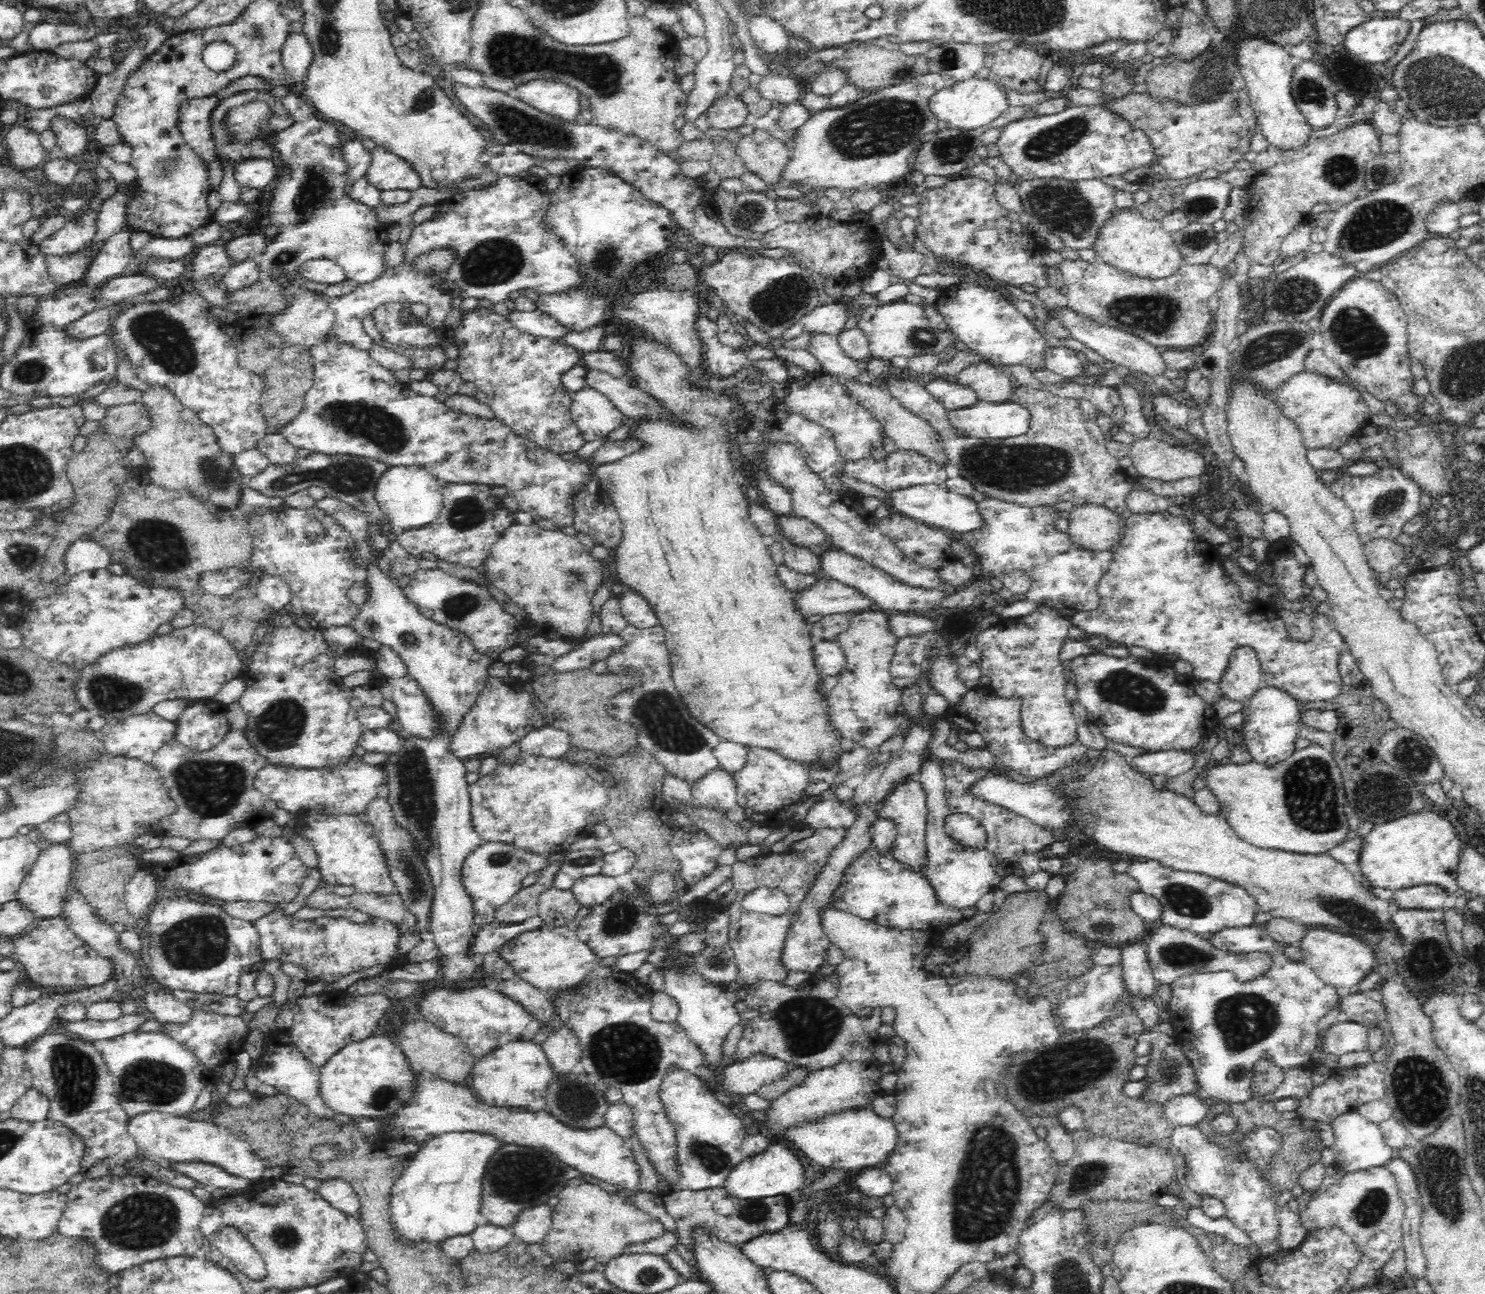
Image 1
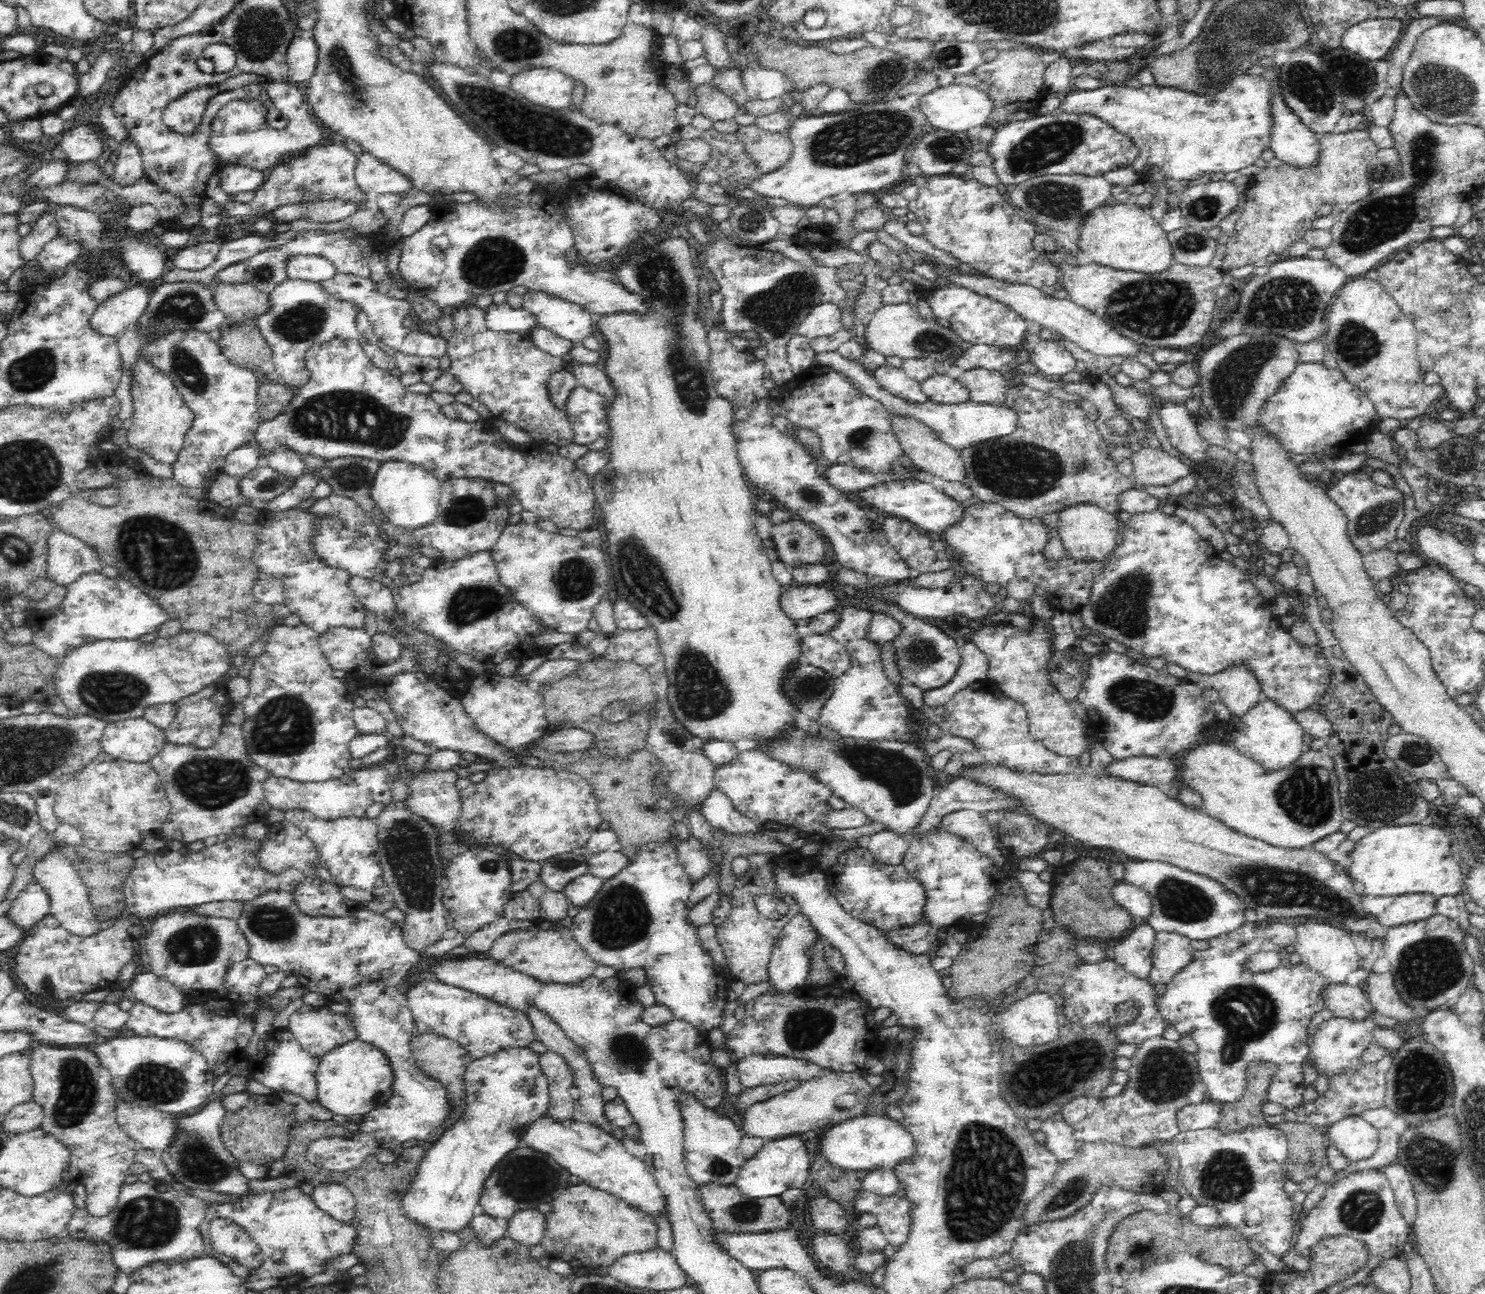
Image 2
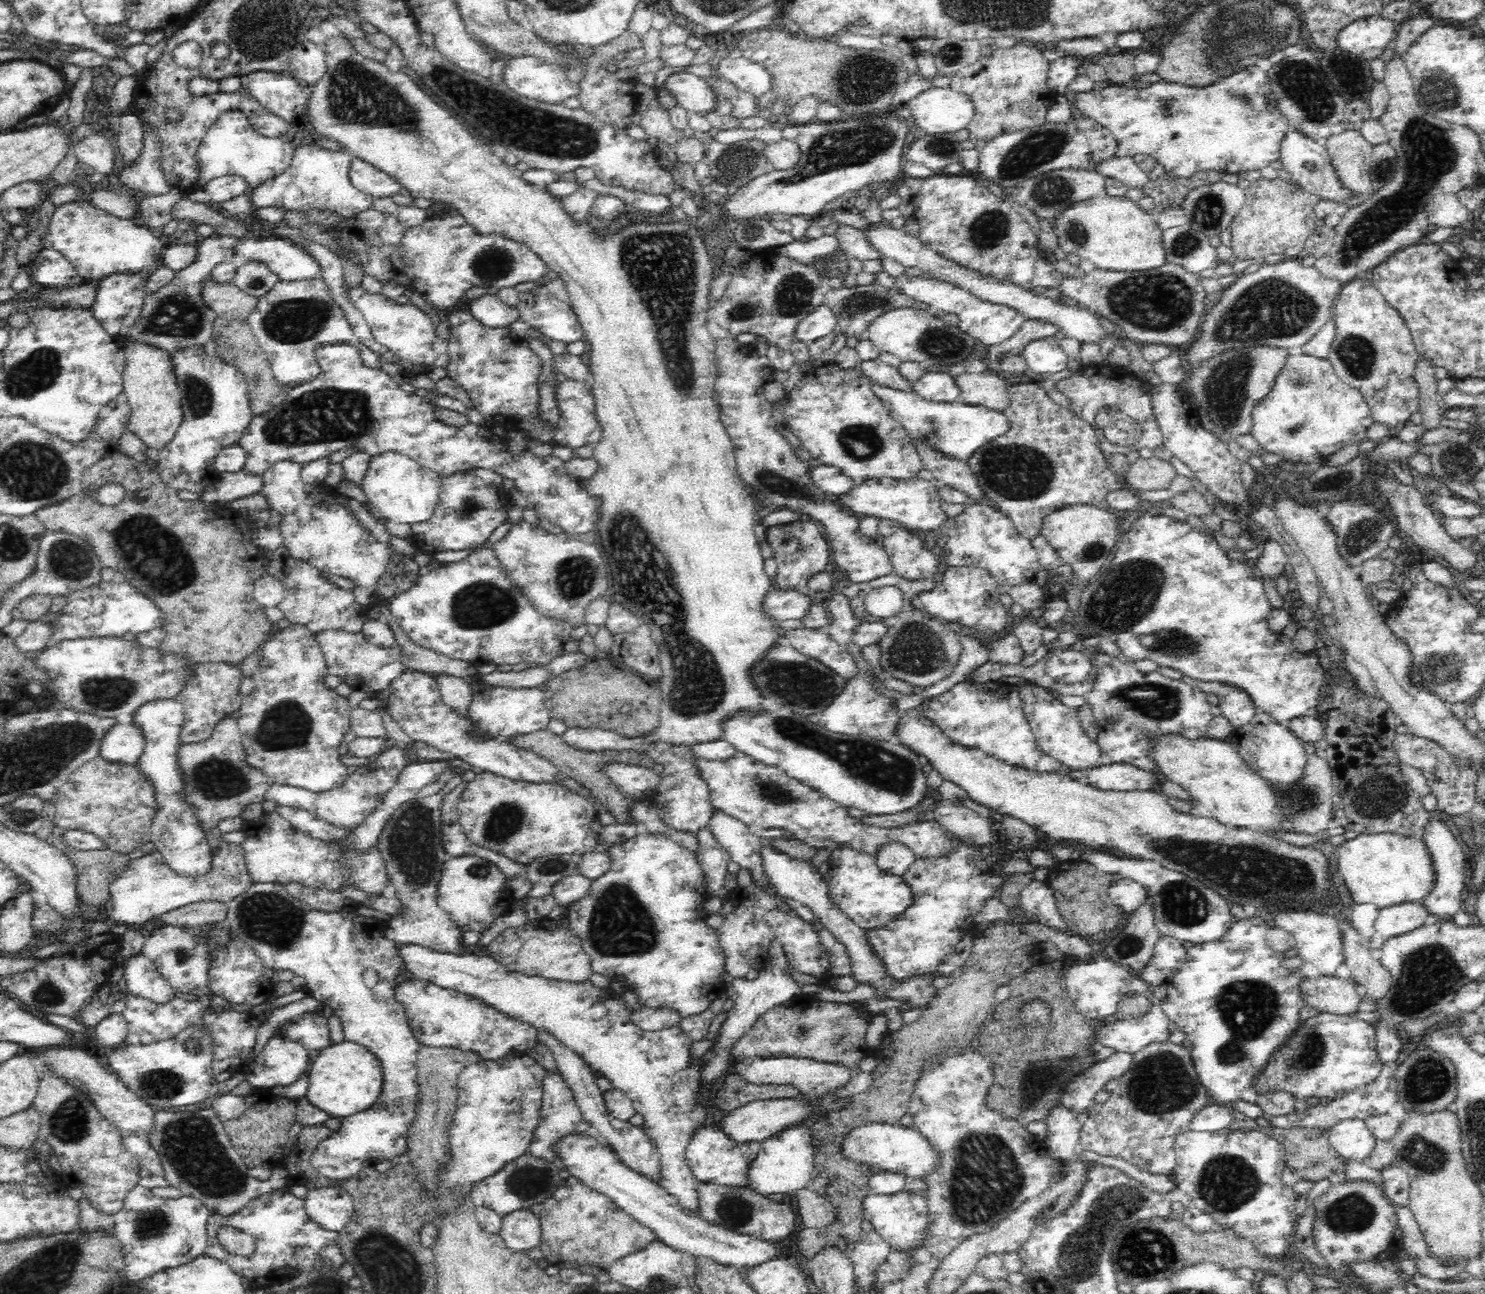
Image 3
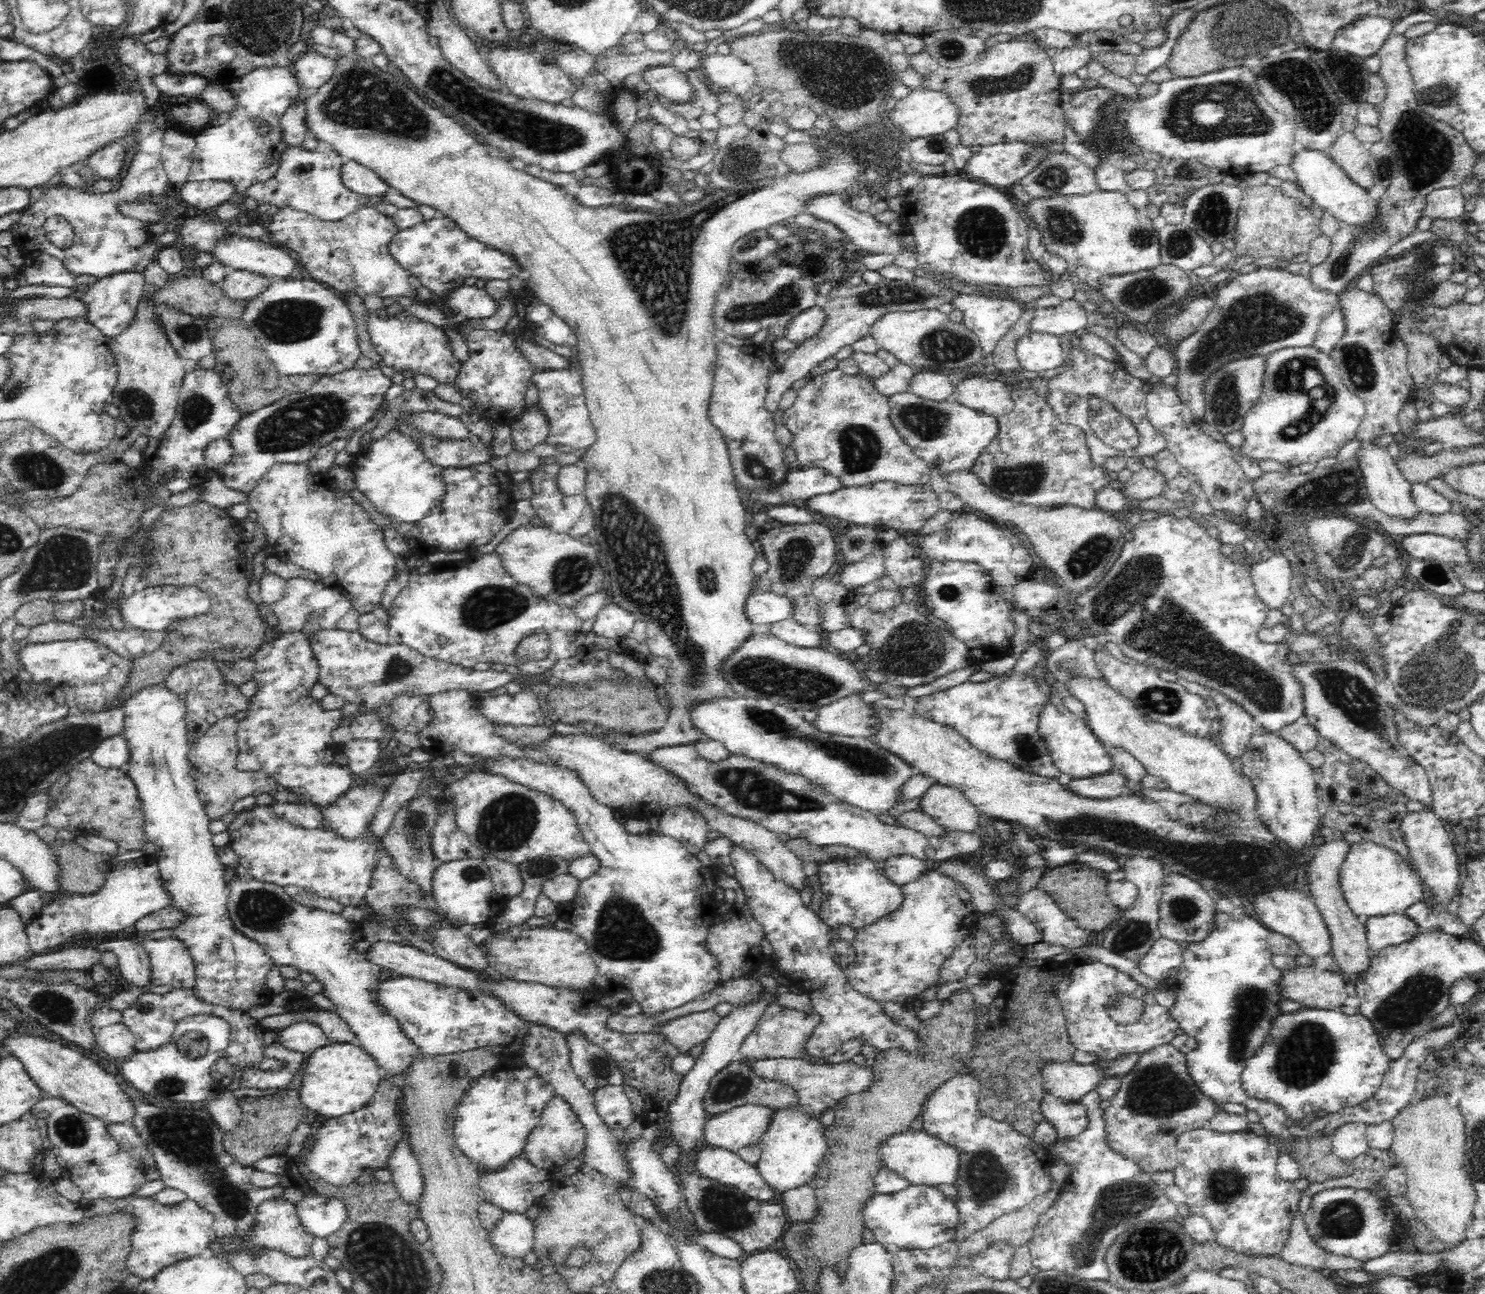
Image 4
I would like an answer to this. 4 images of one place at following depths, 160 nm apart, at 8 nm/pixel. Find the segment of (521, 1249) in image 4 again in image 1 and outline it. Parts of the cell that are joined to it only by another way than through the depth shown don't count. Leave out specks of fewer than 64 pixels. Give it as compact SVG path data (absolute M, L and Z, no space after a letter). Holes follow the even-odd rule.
M547 1203L523 1210L511 1227L514 1238L524 1244L541 1243L550 1232L552 1214L553 1208Z

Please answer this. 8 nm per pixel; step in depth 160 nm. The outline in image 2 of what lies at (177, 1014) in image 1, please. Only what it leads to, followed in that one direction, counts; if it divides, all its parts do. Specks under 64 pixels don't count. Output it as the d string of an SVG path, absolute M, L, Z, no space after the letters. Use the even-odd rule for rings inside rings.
M139 969L136 972L127 995L164 1014L182 1012L186 1005L183 999L184 994L172 983L155 976L147 969Z

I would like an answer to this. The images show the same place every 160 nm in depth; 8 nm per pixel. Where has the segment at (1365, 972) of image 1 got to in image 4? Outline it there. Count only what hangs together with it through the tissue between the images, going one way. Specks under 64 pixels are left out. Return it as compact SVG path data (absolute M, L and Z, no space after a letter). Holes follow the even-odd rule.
M1276 886L1268 888L1253 898L1252 905L1258 918L1271 931L1279 932L1294 939L1299 944L1301 952L1308 954L1317 964L1322 956L1332 956L1332 939L1324 915L1312 900L1301 891Z

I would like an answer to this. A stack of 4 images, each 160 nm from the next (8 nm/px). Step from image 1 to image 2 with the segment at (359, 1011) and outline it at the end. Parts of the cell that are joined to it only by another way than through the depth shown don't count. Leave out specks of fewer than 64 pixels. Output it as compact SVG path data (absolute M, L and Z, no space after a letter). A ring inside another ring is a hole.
M324 1000L318 1006L304 1003L289 1017L286 1027L302 1048L314 1058L358 1039L358 1029L346 1013L337 1013Z

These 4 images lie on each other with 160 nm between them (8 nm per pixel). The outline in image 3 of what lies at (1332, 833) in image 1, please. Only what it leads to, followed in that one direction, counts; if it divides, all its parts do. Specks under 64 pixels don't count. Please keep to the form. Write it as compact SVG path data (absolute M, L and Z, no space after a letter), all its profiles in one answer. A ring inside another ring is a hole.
M1166 736L1158 740L1153 755L1156 759L1156 771L1160 776L1165 780L1180 783L1194 800L1198 800L1205 813L1220 824L1275 837L1282 831L1292 832L1292 834L1310 834L1310 836L1325 834L1329 825L1334 823L1333 772L1324 755L1307 754L1307 763L1302 776L1283 791L1274 787L1274 783L1266 777L1258 775L1240 756L1237 747L1225 739L1204 737L1188 740L1181 736Z

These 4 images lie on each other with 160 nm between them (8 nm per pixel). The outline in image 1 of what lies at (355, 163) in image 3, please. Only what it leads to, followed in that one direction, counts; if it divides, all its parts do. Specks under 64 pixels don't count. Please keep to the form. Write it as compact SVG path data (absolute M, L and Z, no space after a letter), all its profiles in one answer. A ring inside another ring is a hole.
M377 145L372 150L373 160L366 179L379 189L416 190L421 187L421 176L406 160Z

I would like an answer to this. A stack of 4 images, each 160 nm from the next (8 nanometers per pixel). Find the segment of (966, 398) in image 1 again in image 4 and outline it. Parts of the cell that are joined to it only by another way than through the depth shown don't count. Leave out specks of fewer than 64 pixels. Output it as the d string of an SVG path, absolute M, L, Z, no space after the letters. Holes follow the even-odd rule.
M918 371L912 378L909 389L916 396L934 402L948 401L955 390L947 374L944 376L942 373L929 371Z

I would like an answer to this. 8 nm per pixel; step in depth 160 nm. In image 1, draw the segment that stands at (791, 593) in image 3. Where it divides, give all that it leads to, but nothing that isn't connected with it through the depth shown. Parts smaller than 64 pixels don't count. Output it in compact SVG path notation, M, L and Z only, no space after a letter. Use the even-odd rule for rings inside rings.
M822 578L812 588L798 592L795 602L804 616L853 614L870 611L875 607L874 601L857 588Z

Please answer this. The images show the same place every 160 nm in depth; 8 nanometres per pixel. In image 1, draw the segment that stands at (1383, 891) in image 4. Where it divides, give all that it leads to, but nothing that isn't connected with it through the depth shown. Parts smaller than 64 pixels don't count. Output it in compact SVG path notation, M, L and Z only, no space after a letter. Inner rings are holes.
M1434 809L1409 812L1374 825L1373 830L1366 835L1359 863L1361 878L1371 887L1393 891L1422 884L1438 884L1449 892L1452 900L1459 888L1456 872L1464 847L1454 832L1452 822L1444 817L1444 812L1434 812Z

